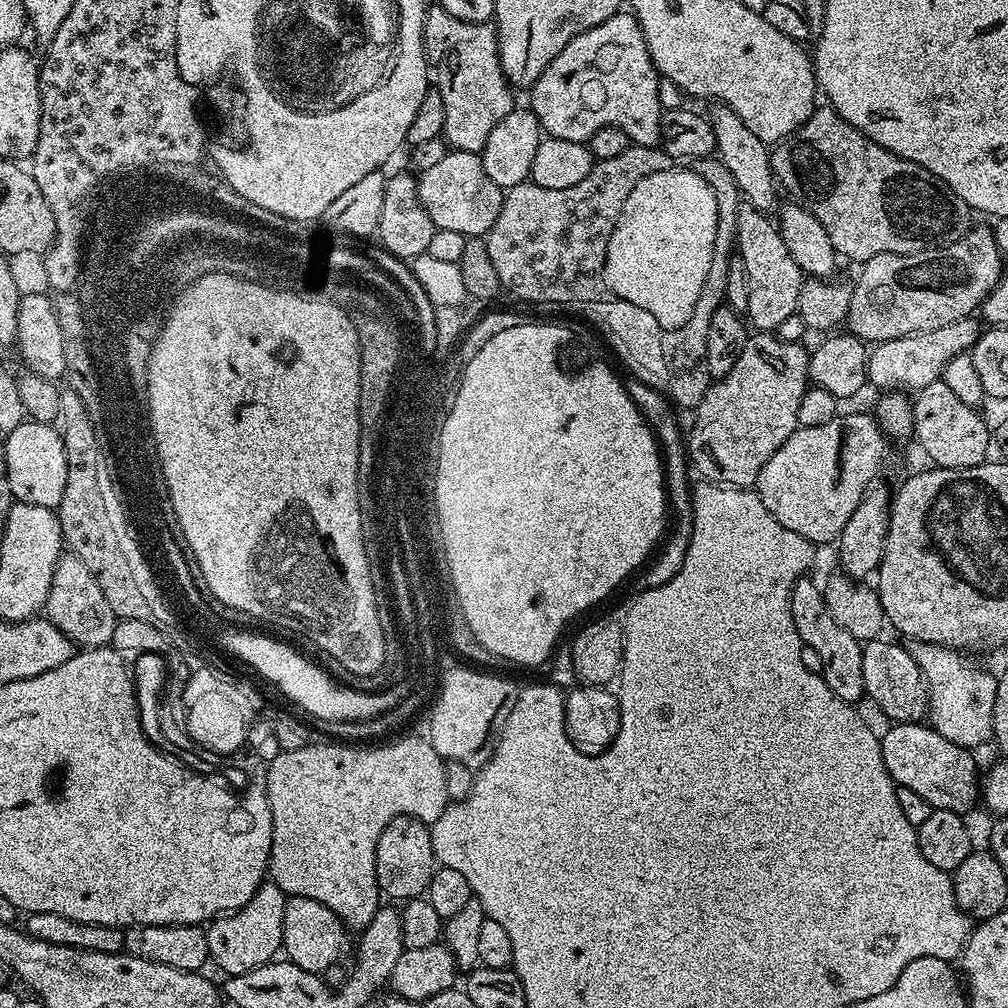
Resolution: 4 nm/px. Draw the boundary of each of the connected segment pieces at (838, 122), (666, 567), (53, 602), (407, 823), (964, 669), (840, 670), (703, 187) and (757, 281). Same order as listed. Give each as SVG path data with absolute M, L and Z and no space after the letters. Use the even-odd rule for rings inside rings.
M831 106L817 107L812 117L799 130L787 136L786 139L779 141L771 149L771 153L772 171L776 173L779 187L783 191L785 188L792 195L789 197L802 202L804 207L810 210L810 214L814 214L814 218L818 218L818 222L822 222L822 227L826 229L826 234L830 234L830 242L834 246L834 250L843 259L845 256L848 260L863 262L874 258L878 254L914 254L915 252L920 252L923 248L943 246L945 244L952 244L955 240L961 240L968 232L968 229L973 227L974 220L972 219L974 219L974 213L972 209L969 208L966 202L962 202L962 198L958 198L958 194L954 194L954 190L950 190L950 186L946 186L946 182L942 182L934 174L930 174L930 170L918 166L906 158L898 158L898 154L878 146L870 137L862 134L862 130L850 126L850 122L842 119Z
M633 378L627 381L626 387L628 397L636 403L636 409L642 413L648 422L648 427L652 429L656 437L664 465L664 487L666 504L670 509L670 531L663 537L662 543L655 555L651 557L650 563L639 573L641 589L657 588L666 586L666 582L670 582L670 578L674 578L674 574L678 574L678 570L682 570L682 562L686 562L686 550L690 550L690 538L692 537L692 493L690 483L688 484L690 460L686 455L686 444L682 436L680 440L682 428L678 423L677 413L667 395L661 394L643 384L642 381Z
M71 554L61 555L56 564L46 616L54 626L58 626L58 630L62 630L62 634L70 637L73 644L84 650L111 645L118 619L114 610L110 610L110 602L106 602L106 594L102 594L102 586L98 586L94 574L90 574L86 562Z
M399 816L382 830L376 851L376 884L387 899L389 896L392 900L407 902L423 897L436 867L432 829L425 821L417 820L415 816Z
M914 640L907 645L907 650L920 667L928 687L926 716L931 727L950 742L969 750L976 750L979 744L989 743L992 740L996 676L963 660L960 657L963 655L955 648Z
M809 578L797 580L790 594L790 614L794 618L794 630L798 630L800 641L806 646L814 646L822 658L820 675L824 677L826 686L834 690L838 698L846 703L855 705L856 700L865 699L862 676L863 647L861 641L854 638L853 634L844 630L834 620L830 610L824 604L824 594L821 585L815 584Z
M673 170L670 172L650 174L646 178L642 178L642 182L638 182L634 186L630 198L626 198L626 206L622 210L620 221L616 223L614 234L610 234L610 238L608 239L608 253L604 259L603 287L607 289L615 299L632 302L634 306L640 306L644 310L648 310L650 314L654 314L658 326L663 330L671 330L686 326L686 322L694 314L694 306L698 302L698 294L702 294L702 282L706 282L706 273L710 270L710 258L714 258L716 232L721 228L720 204L716 201L716 192L698 173Z
M744 206L736 216L734 244L746 264L746 278L749 280L747 319L757 333L775 333L784 319L797 315L802 283L798 262L790 258L790 250L786 250L786 242L782 242L782 234L773 217L751 206Z

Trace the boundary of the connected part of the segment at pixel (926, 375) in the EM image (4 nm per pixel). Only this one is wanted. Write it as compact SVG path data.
M972 318L959 320L950 322L950 326L938 326L938 330L930 330L917 336L879 341L868 354L868 384L871 387L884 388L880 390L907 390L912 394L930 386L930 382L943 377L946 366L955 356L965 355L976 345L982 328L974 321Z

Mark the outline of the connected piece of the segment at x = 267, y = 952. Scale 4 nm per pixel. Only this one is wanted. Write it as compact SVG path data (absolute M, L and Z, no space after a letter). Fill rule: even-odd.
M265 882L237 912L217 916L207 925L208 954L228 976L244 975L271 961L282 948L282 918L286 914L288 896L277 884Z

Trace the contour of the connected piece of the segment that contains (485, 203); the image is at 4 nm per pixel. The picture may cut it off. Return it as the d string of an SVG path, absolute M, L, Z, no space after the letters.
M449 150L430 170L419 173L416 186L426 214L442 230L458 230L469 238L483 237L494 226L504 205L505 189L490 180L475 152Z

